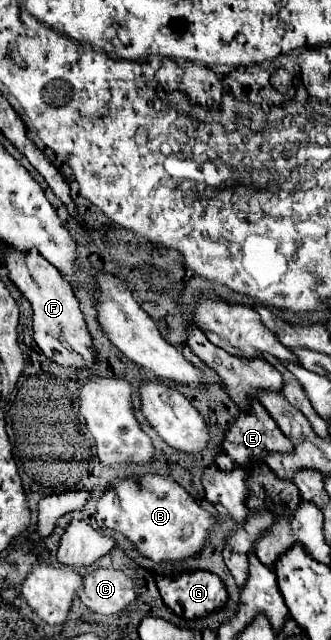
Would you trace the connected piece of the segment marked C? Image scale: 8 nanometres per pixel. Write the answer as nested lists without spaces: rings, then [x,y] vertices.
[[[93,569],[89,575],[85,575],[85,587],[79,591],[79,599],[83,605],[87,605],[97,615],[119,615],[127,607],[131,607],[137,601],[137,595],[133,591],[133,581],[117,569]]]

